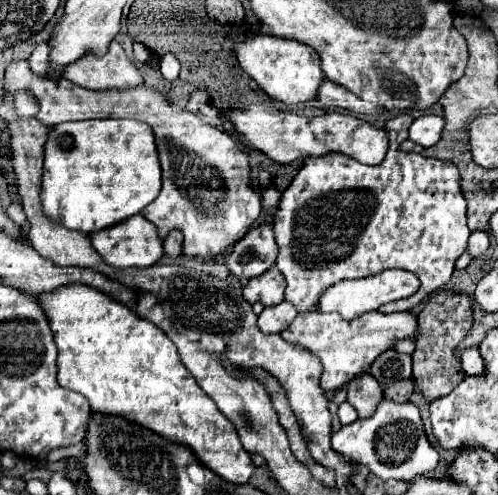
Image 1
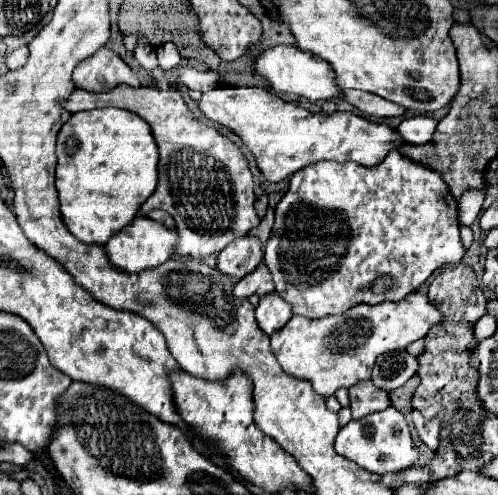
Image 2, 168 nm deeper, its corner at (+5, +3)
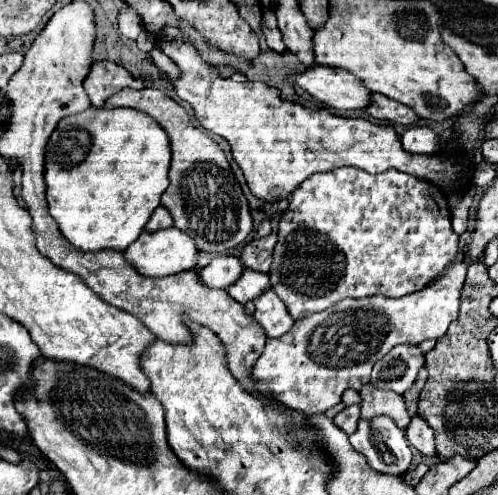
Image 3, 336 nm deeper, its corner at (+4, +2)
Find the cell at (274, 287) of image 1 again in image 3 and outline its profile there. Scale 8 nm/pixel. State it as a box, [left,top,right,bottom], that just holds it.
[228,269,270,305]

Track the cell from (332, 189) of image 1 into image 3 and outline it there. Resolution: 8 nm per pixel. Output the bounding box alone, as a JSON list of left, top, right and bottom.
[270,167,460,319]

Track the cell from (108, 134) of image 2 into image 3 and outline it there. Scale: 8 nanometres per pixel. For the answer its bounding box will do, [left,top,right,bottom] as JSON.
[46,109,170,251]

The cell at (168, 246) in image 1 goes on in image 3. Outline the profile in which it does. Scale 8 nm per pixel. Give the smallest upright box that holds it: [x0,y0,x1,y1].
[146,207,172,231]

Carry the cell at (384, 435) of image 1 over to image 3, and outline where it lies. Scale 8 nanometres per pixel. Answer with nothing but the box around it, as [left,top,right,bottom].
[350,415,412,475]

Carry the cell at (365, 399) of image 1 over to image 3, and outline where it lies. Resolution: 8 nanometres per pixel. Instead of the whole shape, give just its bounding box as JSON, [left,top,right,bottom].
[358,383,410,429]

